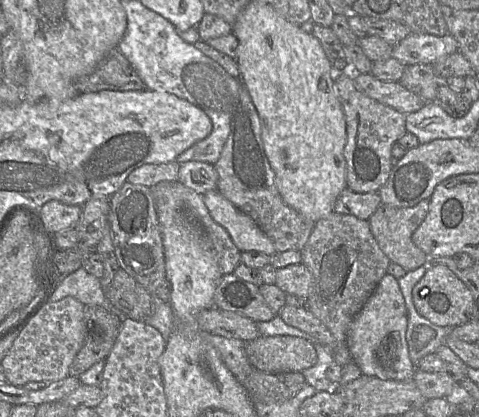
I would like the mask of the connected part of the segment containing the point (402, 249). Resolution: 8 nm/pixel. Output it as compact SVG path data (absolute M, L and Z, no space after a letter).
M429 199L422 200L413 207L400 208L388 204L381 204L370 217L371 232L380 249L393 263L400 265L407 272L421 266L428 267L428 255L418 248L413 240L414 231L421 225L429 212Z

